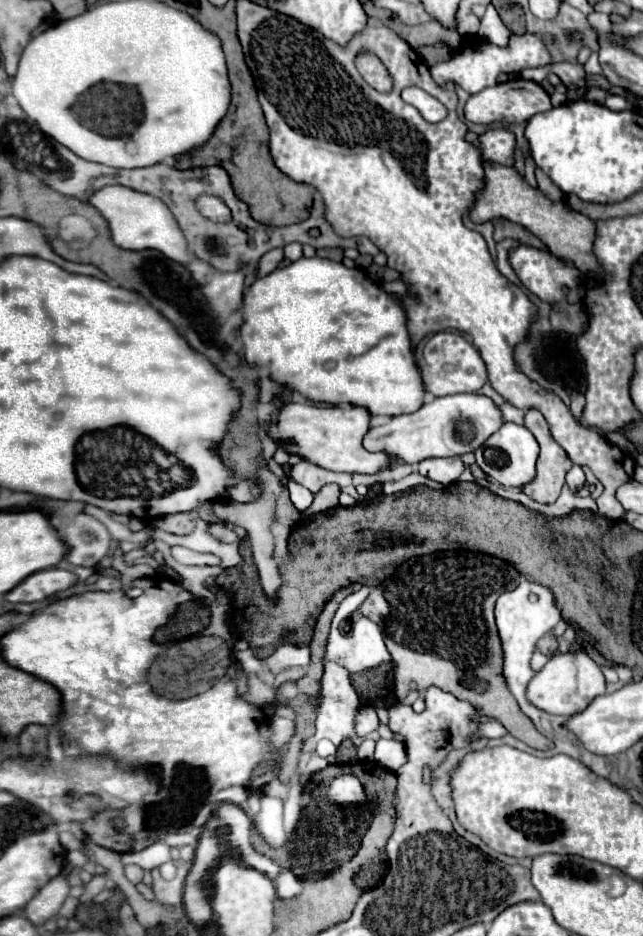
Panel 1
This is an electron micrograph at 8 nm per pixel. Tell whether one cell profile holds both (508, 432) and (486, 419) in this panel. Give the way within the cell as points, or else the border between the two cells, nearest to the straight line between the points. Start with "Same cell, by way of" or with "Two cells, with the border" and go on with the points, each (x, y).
Two cells, with the border (485, 443), (485, 441), (491, 435), (493, 435), (495, 431), (498, 431), (498, 428), (501, 427), (501, 425), (504, 422)

